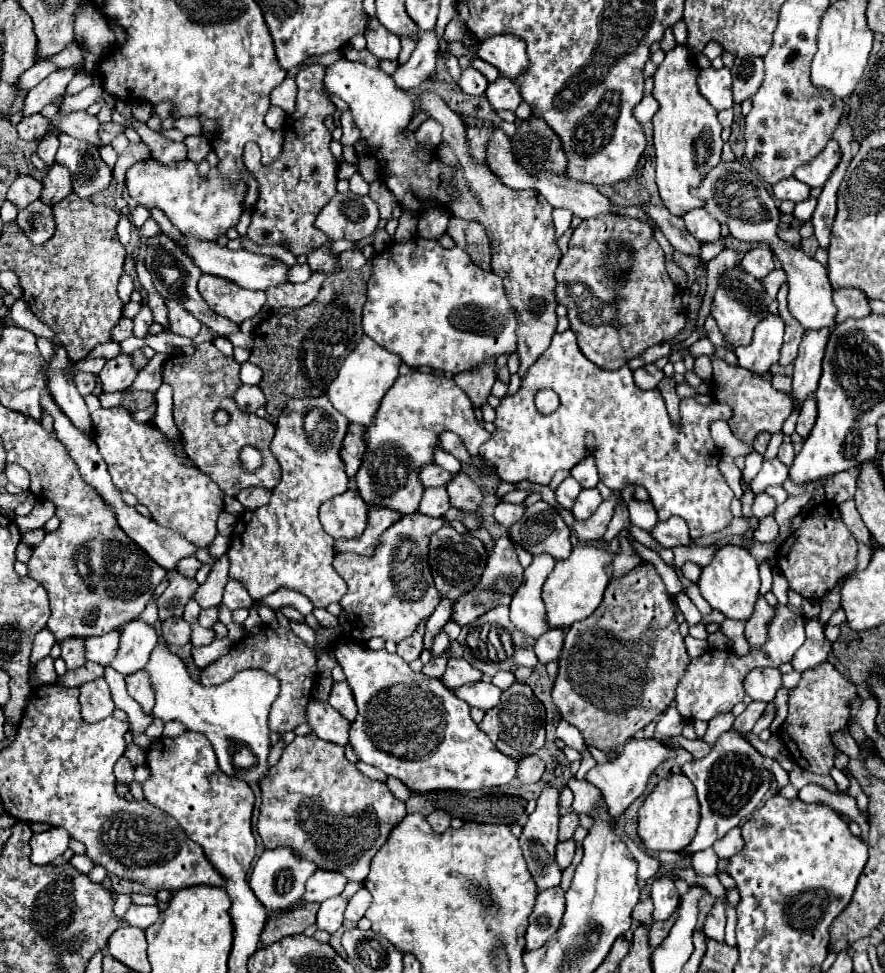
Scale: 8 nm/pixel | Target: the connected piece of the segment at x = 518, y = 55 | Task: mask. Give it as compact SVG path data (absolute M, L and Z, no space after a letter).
M493 36L479 44L481 60L493 64L503 76L515 80L529 68L527 44L519 36Z

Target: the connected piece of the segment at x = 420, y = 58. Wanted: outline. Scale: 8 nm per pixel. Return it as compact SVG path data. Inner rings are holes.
M435 30L421 32L415 52L407 60L407 64L399 66L397 72L393 74L397 88L411 90L431 78L437 66L437 58L439 58L439 44L441 44L441 38L437 36Z

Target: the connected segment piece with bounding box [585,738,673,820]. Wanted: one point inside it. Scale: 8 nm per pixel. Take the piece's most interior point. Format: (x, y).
(625, 779)

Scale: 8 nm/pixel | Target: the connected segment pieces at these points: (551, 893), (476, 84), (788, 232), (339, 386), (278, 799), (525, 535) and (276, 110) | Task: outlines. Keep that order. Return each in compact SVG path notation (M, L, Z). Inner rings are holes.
M561 886L539 892L527 928L527 950L541 948L559 928L565 912L565 890Z
M467 68L467 70L463 70L463 78L461 78L459 86L467 94L483 94L489 86L489 80L479 70Z
M778 228L777 234L781 239L785 240L786 242L790 242L793 246L800 246L801 236L799 235L798 230L793 228L782 230Z
M363 336L361 342L355 346L355 350L345 358L345 362L343 362L337 378L333 380L333 384L329 384L327 396L329 396L331 404L341 414L345 414L345 418L349 422L369 426L375 420L375 414L381 406L383 396L395 384L401 364L403 364L401 356L395 356L395 354L387 352L375 340L369 340L369 336Z
M315 734L295 736L295 740L293 740L291 744L285 746L281 760L279 760L273 768L269 768L267 776L259 782L259 786L261 786L261 812L259 812L257 830L259 830L259 836L261 836L263 844L265 844L265 848L267 848L267 850L275 850L275 848L283 848L283 846L287 846L287 848L291 848L293 852L297 852L301 858L313 862L313 864L315 864L317 868L321 868L321 870L341 872L349 882L363 882L363 880L365 880L365 876L369 874L369 868L371 868L371 860L373 860L373 856L375 856L375 854L379 852L379 848L387 842L391 830L393 830L395 826L399 826L401 820L407 816L407 806L405 806L405 802L401 802L399 798L395 798L395 796L391 794L391 790L387 788L385 782L377 782L377 780L371 780L371 778L363 776L363 774L355 768L355 764L349 762L349 760L345 758L341 746L331 744L331 742L325 742L325 740L317 738Z
M539 500L509 528L509 536L531 554L551 554L561 560L571 552L571 532L555 506Z
M271 105L264 120L269 128L278 130L282 128L286 121L286 113L281 108Z

